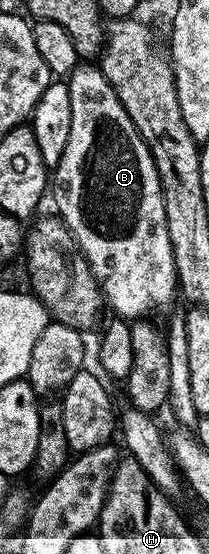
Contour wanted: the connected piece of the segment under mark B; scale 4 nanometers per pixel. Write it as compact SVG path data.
M89 61L82 62L67 76L67 82L71 93L71 137L67 137L67 149L63 149L63 157L51 175L51 195L53 191L53 199L57 202L56 214L69 228L73 239L77 242L77 247L85 255L91 273L96 277L97 284L101 287L104 302L107 307L113 310L112 314L126 321L137 321L142 317L149 317L152 311L167 306L172 301L173 294L176 296L179 291L173 250L171 249L171 241L167 237L167 213L163 209L163 193L161 192L159 173L155 169L155 161L151 157L148 145L142 141L131 117L127 117L127 109L123 109L115 89L111 89L107 77L103 77L100 66Z

